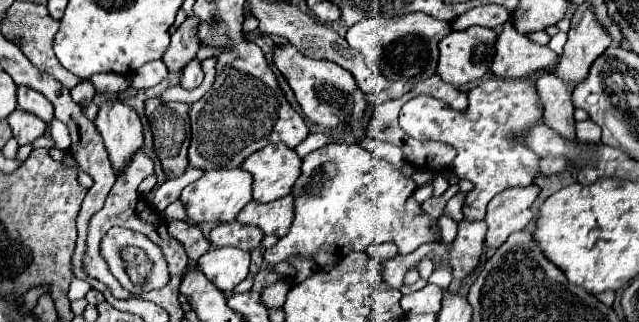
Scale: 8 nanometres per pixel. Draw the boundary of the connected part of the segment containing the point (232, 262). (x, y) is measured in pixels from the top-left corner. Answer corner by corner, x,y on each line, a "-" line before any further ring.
222,247
204,253
198,259
198,265
216,287
228,291
248,277
248,261
250,253
244,253
238,247

